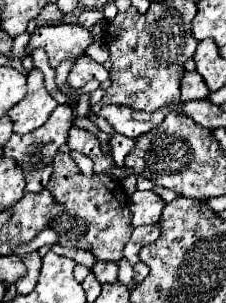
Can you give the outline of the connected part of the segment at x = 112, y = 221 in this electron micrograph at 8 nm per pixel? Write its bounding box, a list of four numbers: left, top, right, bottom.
[47,152,131,262]

